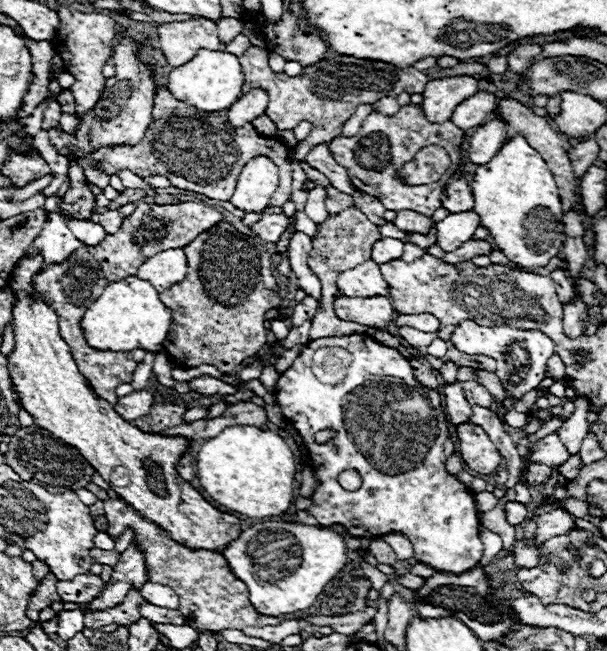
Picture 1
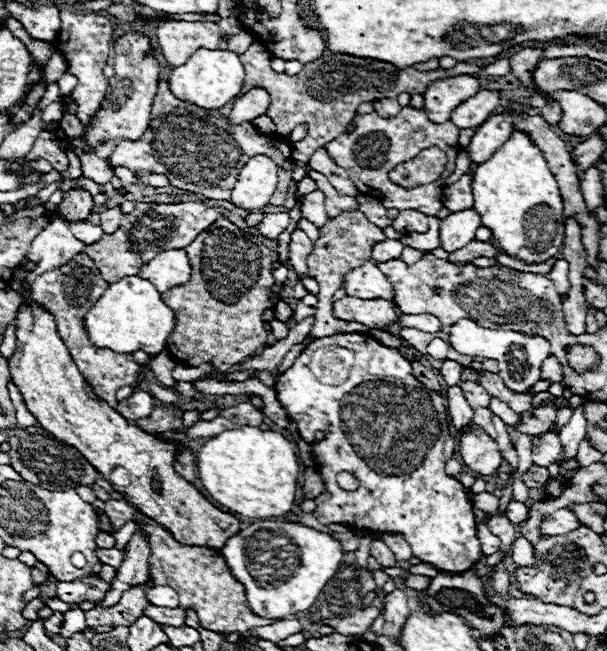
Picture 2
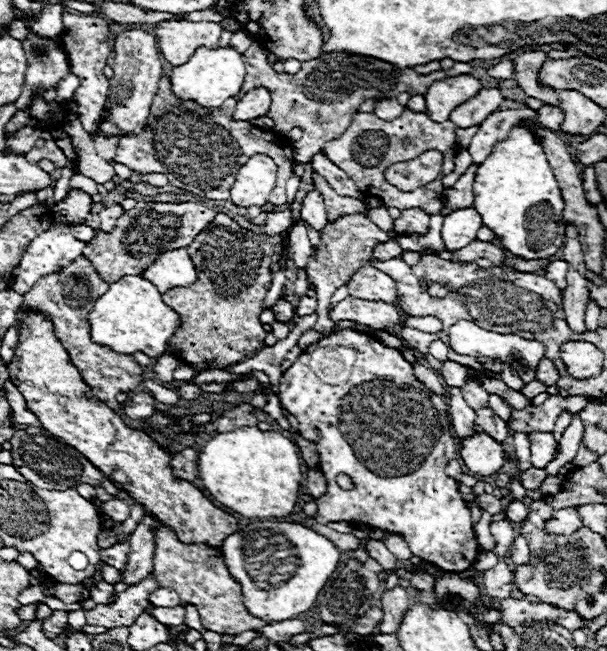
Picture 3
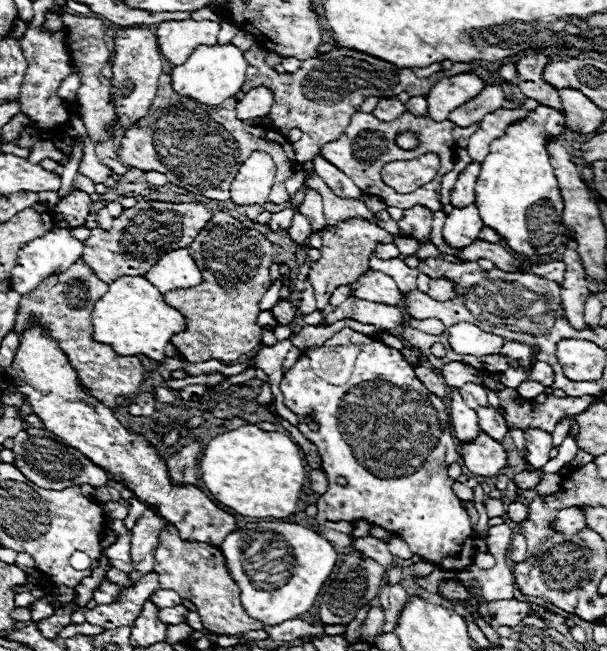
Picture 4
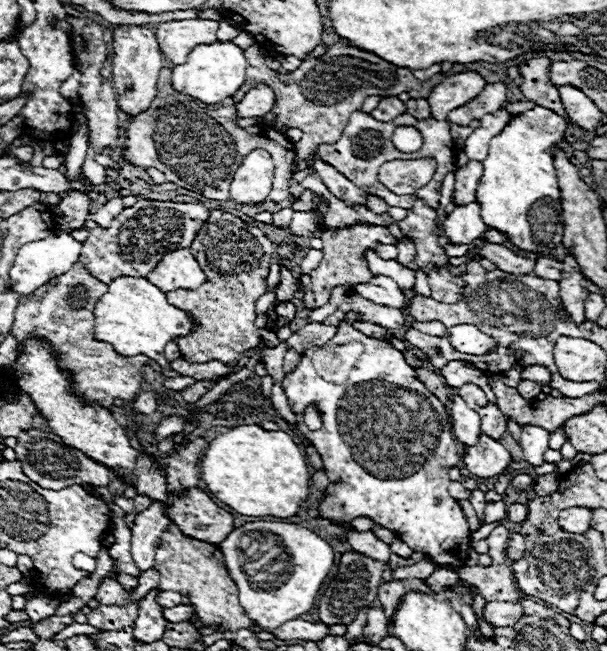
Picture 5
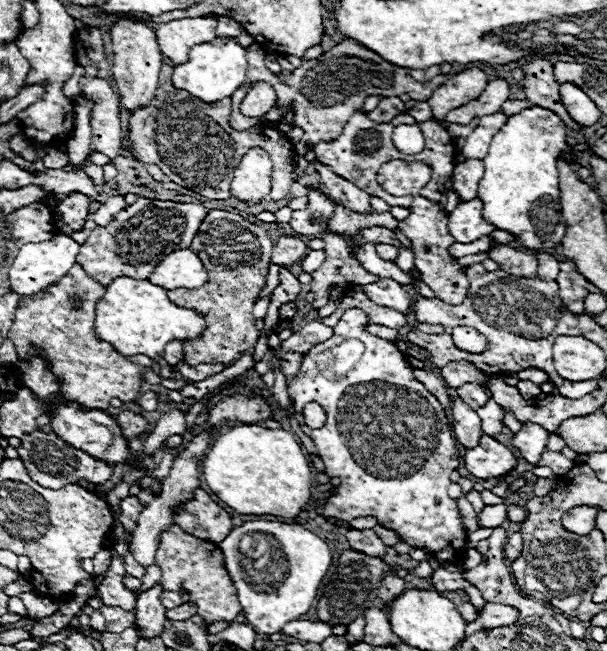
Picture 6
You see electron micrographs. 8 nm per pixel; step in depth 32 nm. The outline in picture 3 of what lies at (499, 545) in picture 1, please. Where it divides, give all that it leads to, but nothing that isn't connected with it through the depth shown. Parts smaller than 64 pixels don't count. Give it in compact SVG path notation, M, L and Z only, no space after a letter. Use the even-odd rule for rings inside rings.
M482 510L482 516L479 522L474 524L474 530L476 530L476 538L483 551L486 553L492 552L495 545L493 536L489 530L489 524L492 521L492 517L488 512Z

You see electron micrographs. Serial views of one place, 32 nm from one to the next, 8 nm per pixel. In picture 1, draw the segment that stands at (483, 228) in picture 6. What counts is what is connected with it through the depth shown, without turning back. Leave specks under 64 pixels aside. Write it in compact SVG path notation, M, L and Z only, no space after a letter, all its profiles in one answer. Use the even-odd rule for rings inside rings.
M474 210L448 214L442 222L436 224L436 244L444 252L452 252L460 244L470 240L478 226L480 226L480 218Z

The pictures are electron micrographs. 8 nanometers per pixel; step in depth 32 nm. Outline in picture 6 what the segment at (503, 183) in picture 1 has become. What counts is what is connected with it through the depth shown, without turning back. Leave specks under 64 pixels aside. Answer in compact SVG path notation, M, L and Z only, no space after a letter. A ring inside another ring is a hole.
M532 106L508 118L502 130L492 138L490 152L484 158L484 176L478 184L478 198L484 202L482 214L484 220L494 224L498 230L506 230L516 236L516 242L534 252L546 252L562 244L564 238L564 218L560 208L560 190L558 190L558 168L556 160L566 148L566 124L548 108Z

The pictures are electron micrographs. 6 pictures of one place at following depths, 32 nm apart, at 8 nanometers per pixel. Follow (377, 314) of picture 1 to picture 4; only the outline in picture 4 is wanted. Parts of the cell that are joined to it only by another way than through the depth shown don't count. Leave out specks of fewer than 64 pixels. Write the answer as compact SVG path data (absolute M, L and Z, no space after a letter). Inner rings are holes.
M348 296L340 306L334 308L326 316L328 324L334 324L338 320L358 320L362 324L372 324L382 330L394 330L396 326L404 324L404 312L398 306L388 306L382 302L370 302L370 300L360 300L356 296Z

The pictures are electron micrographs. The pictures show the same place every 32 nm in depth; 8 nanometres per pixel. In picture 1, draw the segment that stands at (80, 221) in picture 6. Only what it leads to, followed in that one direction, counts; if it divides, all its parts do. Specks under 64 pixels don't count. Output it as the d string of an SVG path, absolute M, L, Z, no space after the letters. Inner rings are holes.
M70 160L68 178L70 178L70 188L62 196L60 212L68 214L72 218L78 218L78 220L88 220L92 214L92 208L96 206L96 196L92 194L90 186L86 184L84 170L78 166L76 160Z

